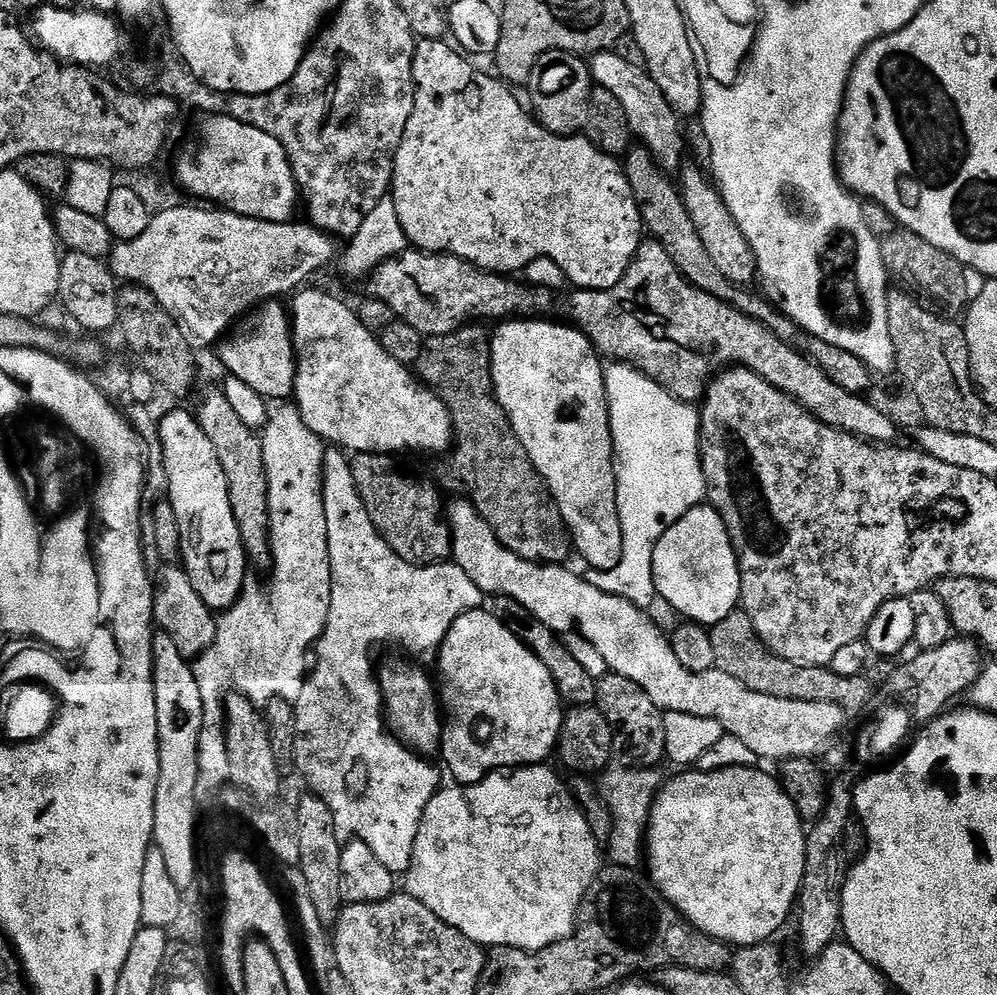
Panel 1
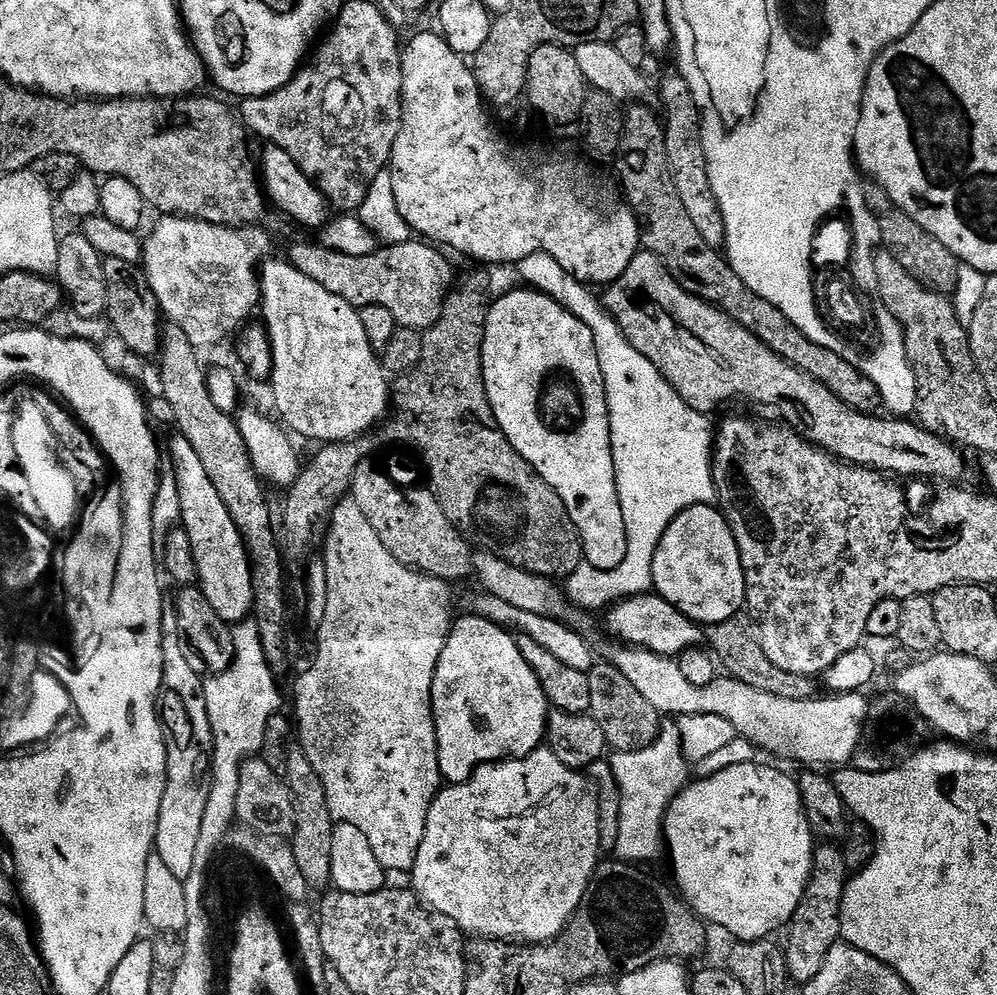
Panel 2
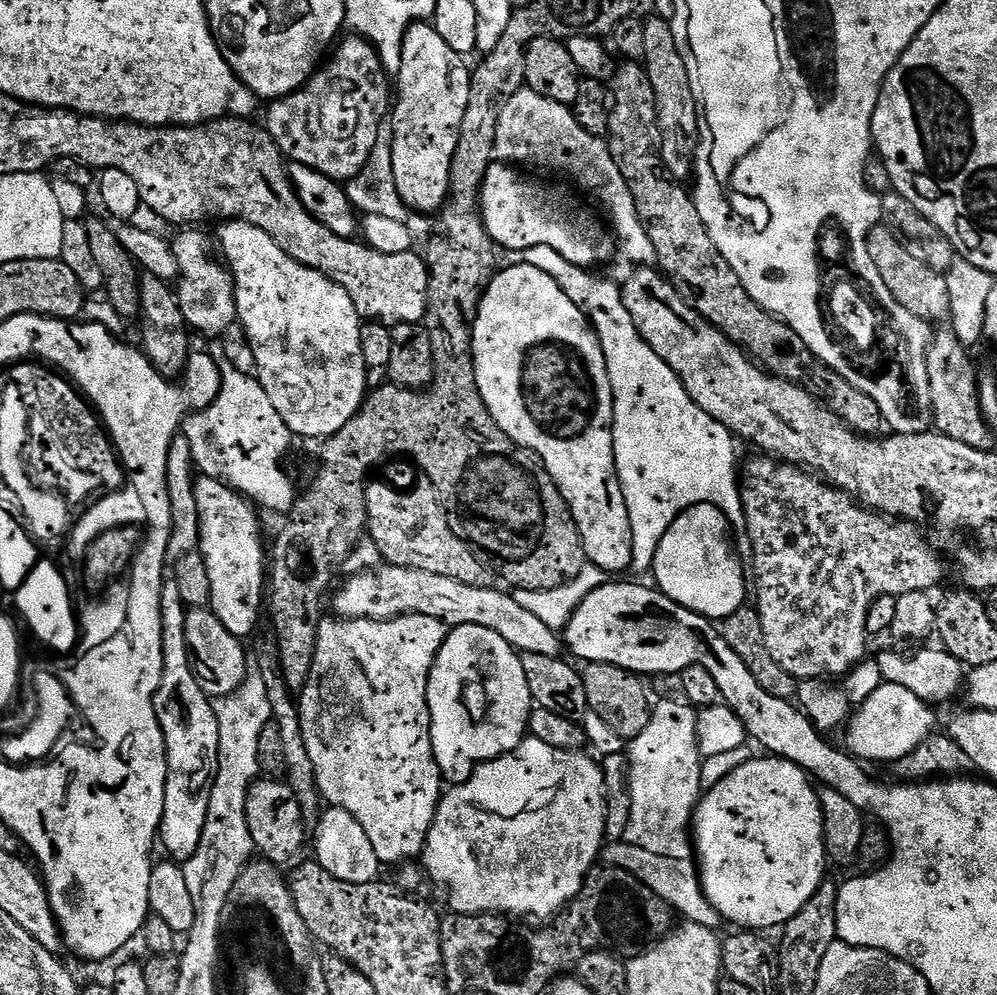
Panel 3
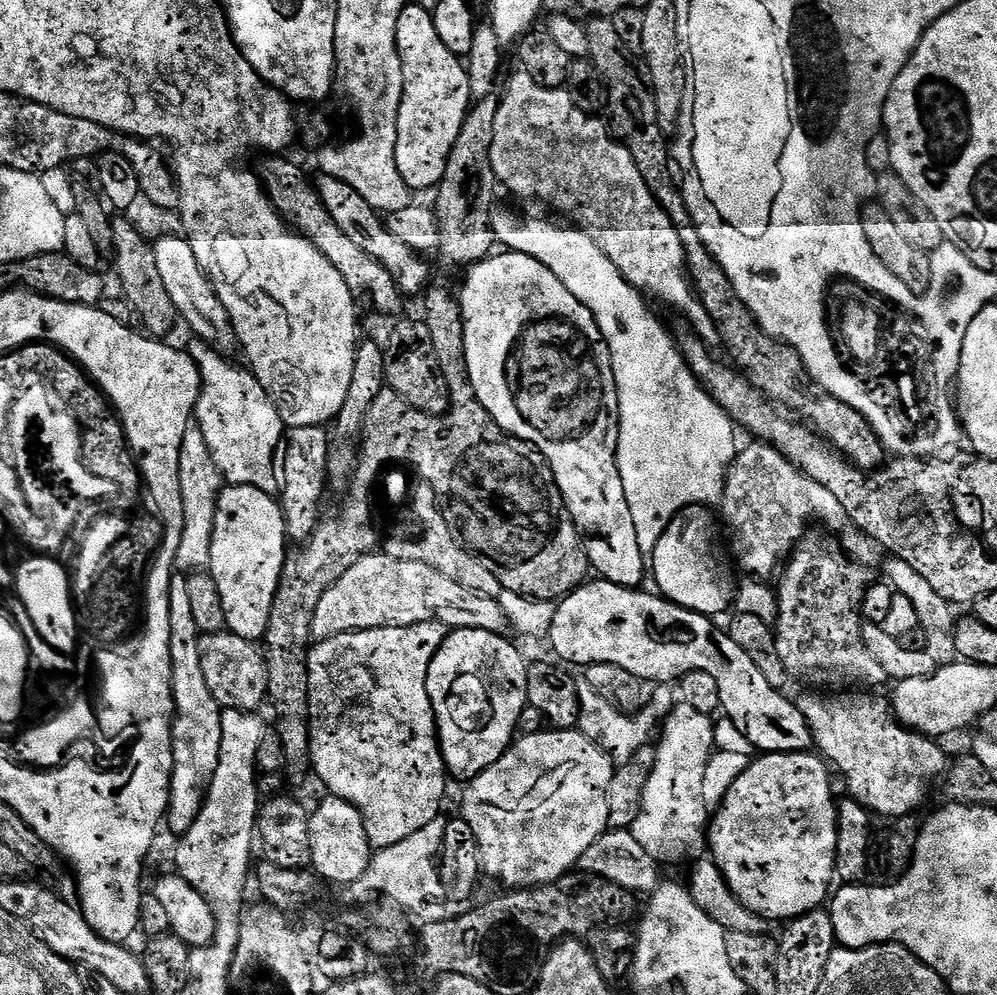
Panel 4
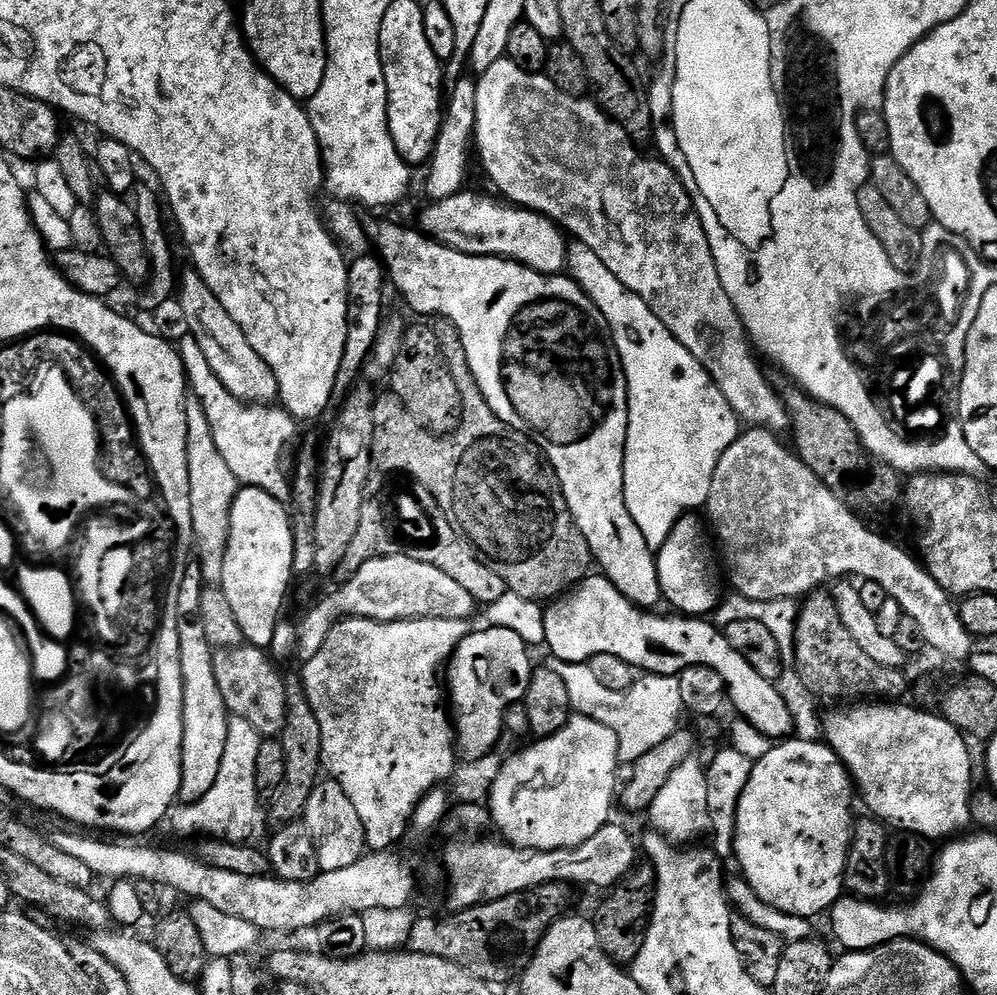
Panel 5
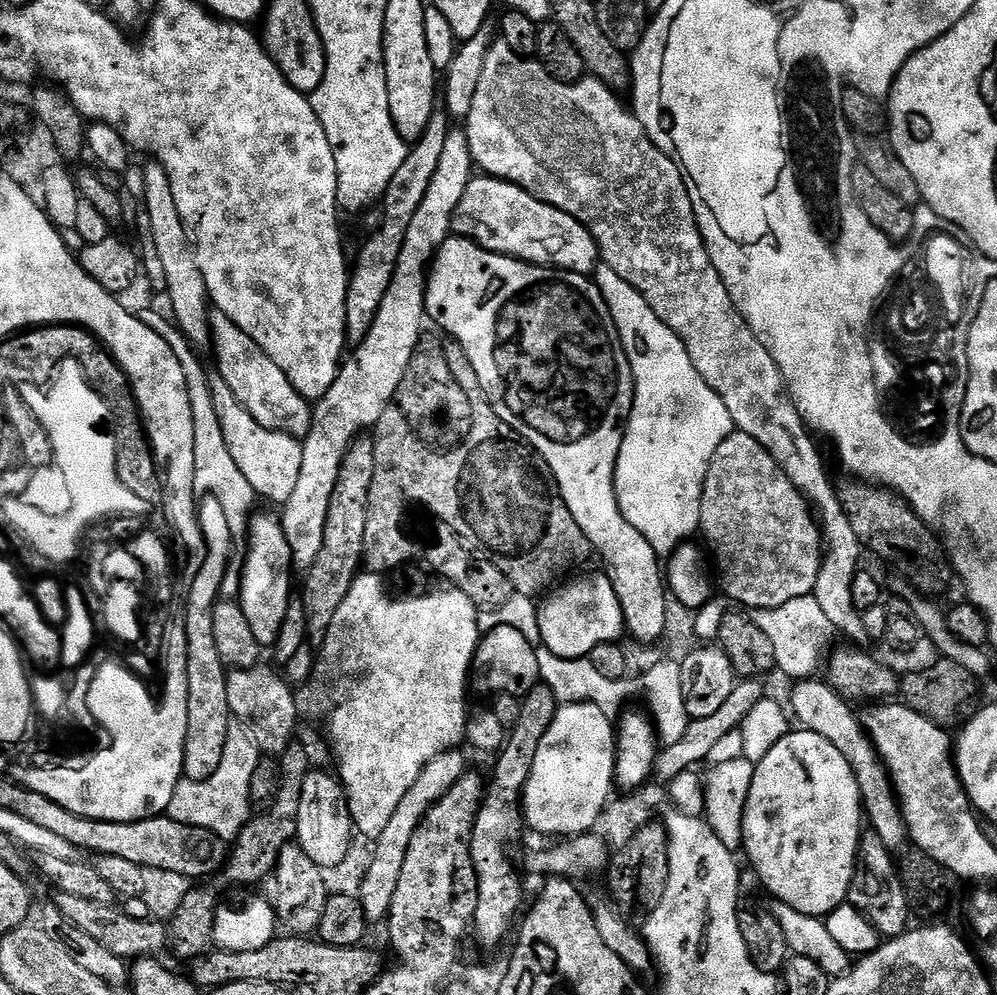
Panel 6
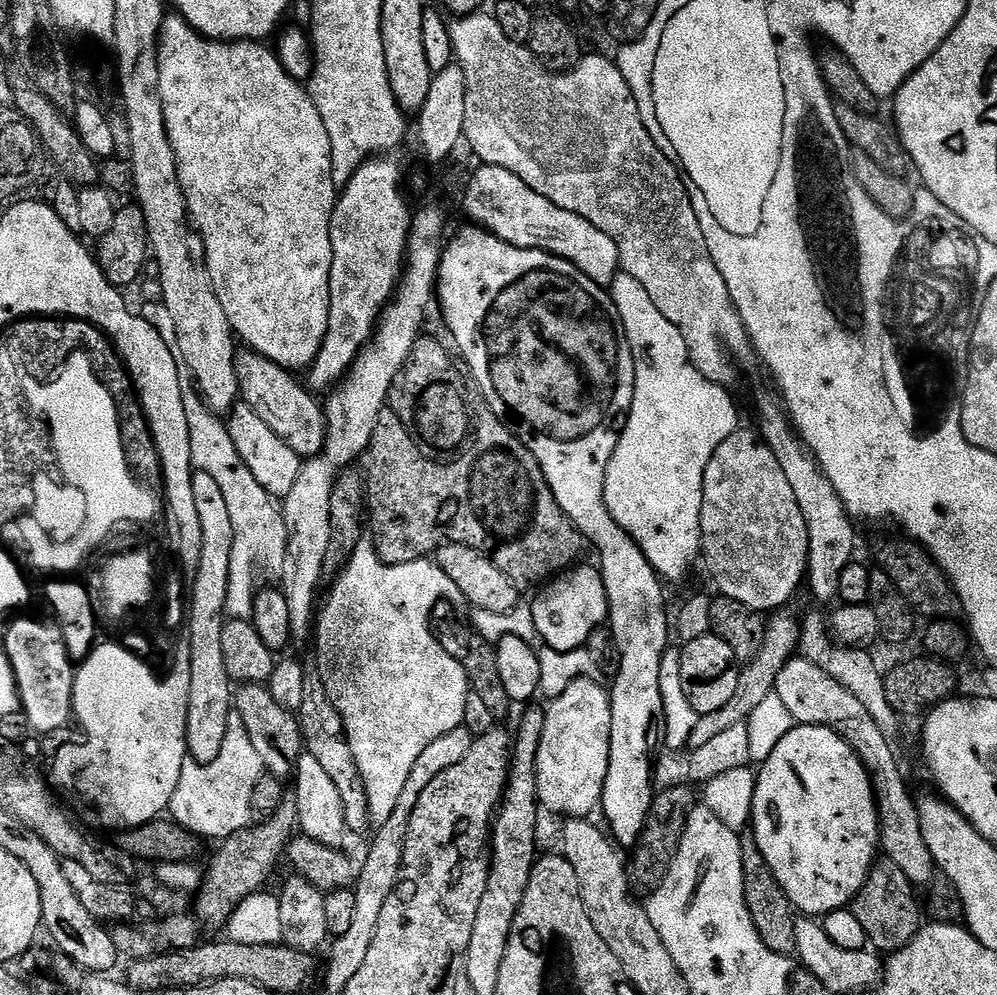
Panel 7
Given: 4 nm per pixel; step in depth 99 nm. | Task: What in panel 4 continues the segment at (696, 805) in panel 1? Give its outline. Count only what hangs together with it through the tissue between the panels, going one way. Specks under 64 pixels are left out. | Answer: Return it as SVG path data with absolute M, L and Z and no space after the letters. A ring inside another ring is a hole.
M815 751L770 752L756 759L749 763L746 771L738 778L738 782L734 782L734 786L730 786L726 798L721 802L719 808L715 809L714 815L711 817L706 829L710 856L722 870L730 890L734 890L734 894L740 899L742 906L754 910L754 914L758 914L770 922L776 922L776 920L791 922L797 916L805 916L808 912L817 911L823 905L820 903L824 899L824 903L829 899L830 889L833 887L832 880L834 881L836 876L836 843L838 842L836 806L838 800L837 797L832 797L832 780L828 777L828 772L830 773L829 765Z

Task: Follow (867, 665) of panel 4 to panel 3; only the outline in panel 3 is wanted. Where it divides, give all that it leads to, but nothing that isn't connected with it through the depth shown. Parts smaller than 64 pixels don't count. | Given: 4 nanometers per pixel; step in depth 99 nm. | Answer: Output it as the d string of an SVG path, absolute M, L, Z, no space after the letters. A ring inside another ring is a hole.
M756 454L753 460L743 461L738 472L740 486L740 501L744 507L744 523L746 531L754 546L753 573L756 578L756 601L754 607L762 618L762 634L766 634L766 650L782 670L786 670L797 681L818 680L824 677L843 678L865 659L864 640L868 636L866 618L873 600L880 596L901 596L911 592L928 592L944 576L944 564L940 556L924 541L917 525L912 522L897 522L879 512L869 512L862 504L856 503L847 492L841 488L834 488L819 475L811 471L798 468L794 464L785 464L767 454Z

